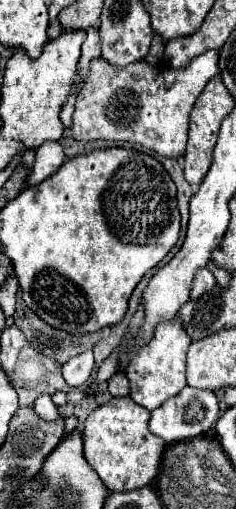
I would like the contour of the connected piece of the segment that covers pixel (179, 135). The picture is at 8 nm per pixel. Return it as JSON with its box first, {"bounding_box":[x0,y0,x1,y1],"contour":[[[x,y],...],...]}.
{"bounding_box":[71,50,219,158],"contour":[[[209,50],[189,62],[185,68],[153,68],[145,62],[133,62],[125,68],[113,66],[103,58],[93,58],[89,64],[89,74],[85,84],[77,96],[71,134],[77,142],[93,142],[93,140],[127,140],[137,142],[161,156],[179,158],[185,152],[187,142],[187,124],[189,112],[209,82],[219,72],[219,50]]]}

